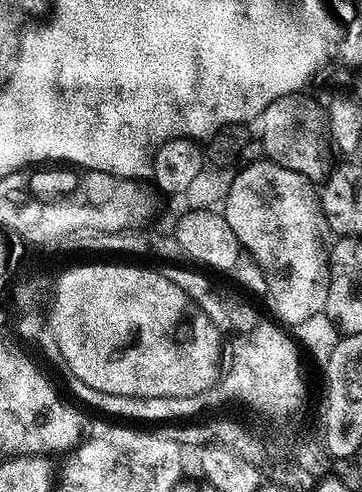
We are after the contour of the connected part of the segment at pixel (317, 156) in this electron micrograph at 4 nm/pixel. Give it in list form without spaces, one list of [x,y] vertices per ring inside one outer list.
[[[301,93],[283,95],[271,101],[259,116],[261,123],[261,147],[272,162],[283,165],[295,173],[314,181],[324,180],[331,170],[331,140],[327,119],[321,111]]]

